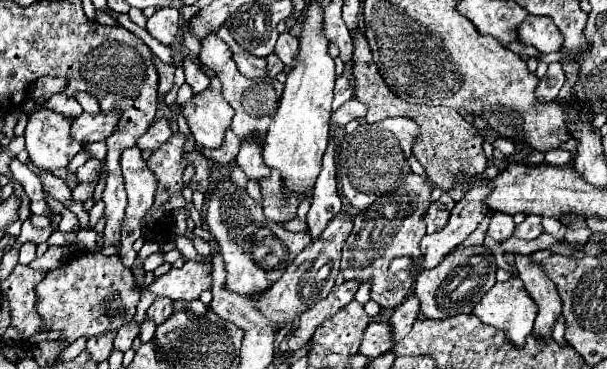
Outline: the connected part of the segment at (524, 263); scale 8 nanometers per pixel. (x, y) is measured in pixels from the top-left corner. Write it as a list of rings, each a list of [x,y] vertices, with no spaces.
[[[516,256],[514,268],[518,272],[518,278],[524,282],[528,294],[536,300],[540,308],[534,322],[534,334],[536,336],[550,334],[556,318],[560,316],[562,306],[554,282],[544,274],[542,266],[536,264],[530,256]]]

